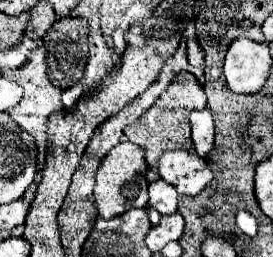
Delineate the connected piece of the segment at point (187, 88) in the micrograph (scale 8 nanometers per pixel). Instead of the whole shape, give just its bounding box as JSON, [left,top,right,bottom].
[124,72,206,168]

